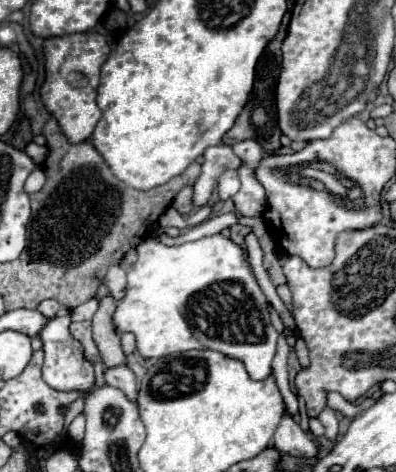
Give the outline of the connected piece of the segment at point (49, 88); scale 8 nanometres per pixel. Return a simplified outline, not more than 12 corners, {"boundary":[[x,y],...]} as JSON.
{"boundary":[[99,32],[43,42],[41,100],[71,144],[91,138],[109,44]]}

